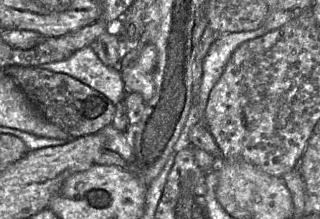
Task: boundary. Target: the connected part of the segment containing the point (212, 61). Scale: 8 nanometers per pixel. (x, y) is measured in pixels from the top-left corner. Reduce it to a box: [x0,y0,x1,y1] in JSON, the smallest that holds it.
[204,27,266,90]

